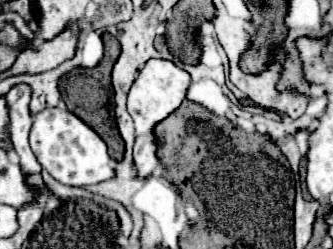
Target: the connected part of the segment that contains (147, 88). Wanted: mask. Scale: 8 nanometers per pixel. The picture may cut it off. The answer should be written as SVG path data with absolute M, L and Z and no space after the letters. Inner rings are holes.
M150 58L140 70L138 78L134 80L128 94L128 112L136 124L136 144L132 156L138 178L146 178L156 170L158 158L156 158L156 140L152 128L182 104L188 86L190 86L190 74L184 68L178 68L172 60L162 60L162 58Z

